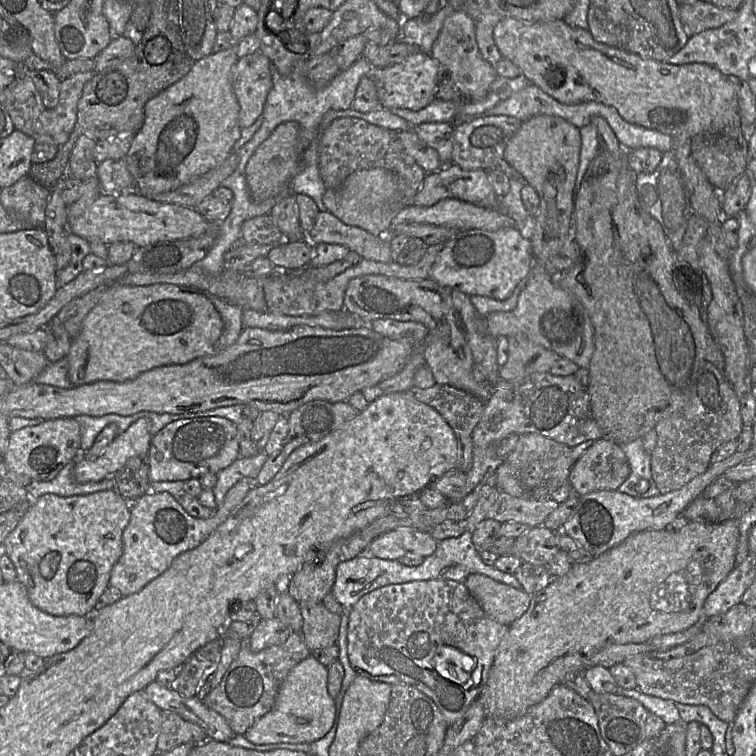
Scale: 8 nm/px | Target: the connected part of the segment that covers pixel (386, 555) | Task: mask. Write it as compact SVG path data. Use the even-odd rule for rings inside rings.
M401 528L375 538L369 544L366 553L388 560L398 560L406 555L428 557L436 551L438 543L429 531Z

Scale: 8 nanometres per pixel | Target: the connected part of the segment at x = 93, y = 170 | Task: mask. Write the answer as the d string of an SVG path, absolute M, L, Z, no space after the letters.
M81 135L74 145L65 176L78 179L81 182L97 177L98 162L94 159L96 140L89 135Z

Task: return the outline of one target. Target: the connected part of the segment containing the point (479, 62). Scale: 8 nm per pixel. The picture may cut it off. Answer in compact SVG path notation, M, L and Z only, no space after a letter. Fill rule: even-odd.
M453 11L443 22L429 54L441 66L443 73L454 81L469 101L483 99L497 74L494 66L483 59L476 40L475 21L466 13Z

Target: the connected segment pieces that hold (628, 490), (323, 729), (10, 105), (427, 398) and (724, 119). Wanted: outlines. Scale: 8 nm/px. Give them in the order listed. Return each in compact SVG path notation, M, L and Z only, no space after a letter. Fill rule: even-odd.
M638 438L626 444L619 444L626 454L630 474L619 486L618 491L638 498L651 498L660 494L651 476L651 456L643 448L642 439ZM640 480L647 480L651 483L648 490L639 493L635 490L635 485Z
M312 655L294 666L282 681L272 709L246 733L253 744L312 743L331 729L335 717L335 700L327 689L328 668Z
M94 70L80 72L60 83L59 100L55 107L48 108L44 105L41 95L31 78L18 74L13 82L6 87L7 98L3 102L14 125L14 129L34 138L35 142L51 143L62 146L69 139L77 120L77 106L84 85L97 73Z
M434 384L430 388L409 390L418 401L437 410L453 429L459 449L459 469L467 472L472 464L472 433L480 421L485 402L451 385Z
M500 18L493 29L494 42L504 58L512 61L528 78L528 80L538 86L541 90L565 104L577 104L587 101L600 102L605 105L613 106L617 109L621 117L629 123L636 124L647 129L659 131L674 137L687 137L689 139L701 133L733 133L735 128L742 130L740 122L740 112L738 107L737 88L728 81L717 68L705 63L689 63L675 65L669 62L657 61L650 58L644 58L638 54L631 53L604 43L597 42L591 35L589 30L572 27L568 25L564 19L556 19L550 21L527 22L516 18Z

